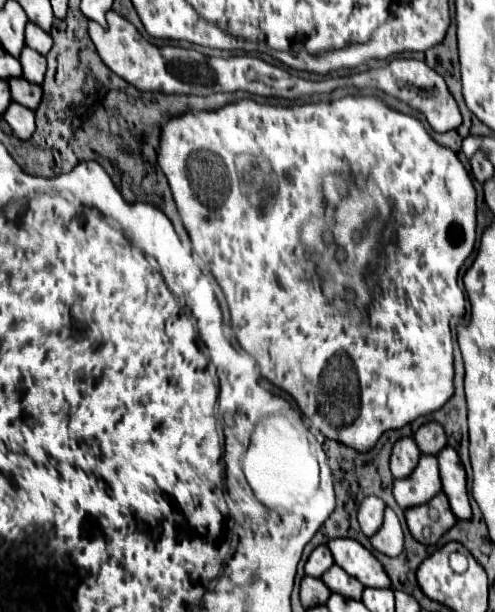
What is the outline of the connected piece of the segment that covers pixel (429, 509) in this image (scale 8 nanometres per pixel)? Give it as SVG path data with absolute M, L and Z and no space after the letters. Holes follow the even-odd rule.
M443 492L433 496L433 500L429 500L429 504L421 504L417 508L405 510L405 518L407 518L409 532L421 544L435 544L441 538L441 534L447 532L457 522L457 518L453 516L453 512L449 508L449 500ZM425 526L431 528L431 538L423 536Z

